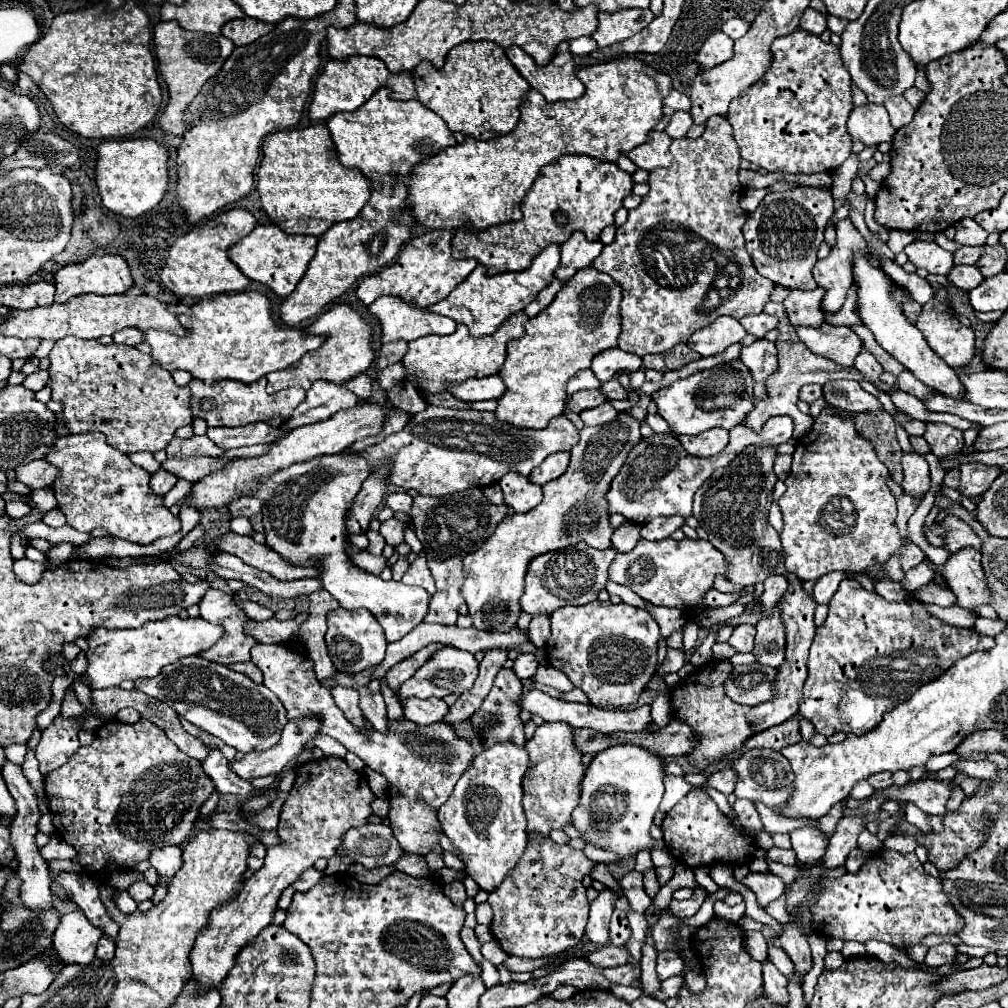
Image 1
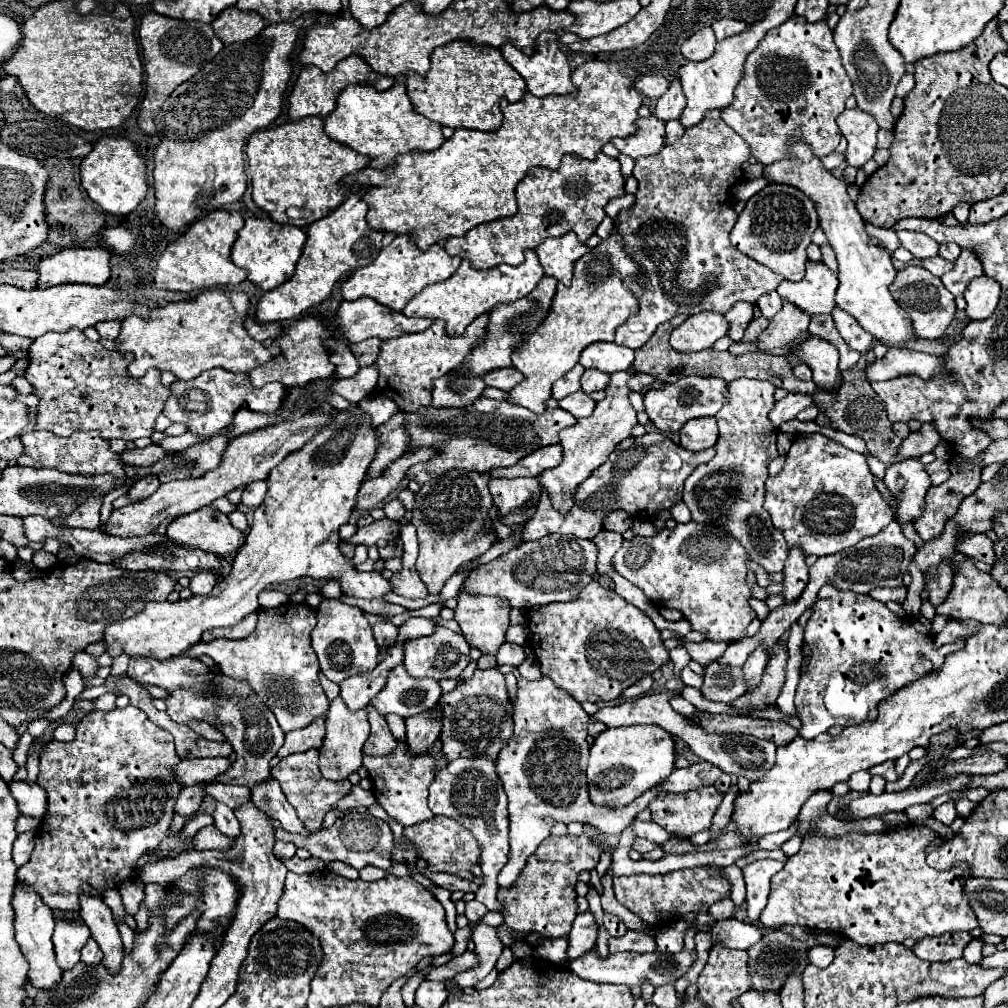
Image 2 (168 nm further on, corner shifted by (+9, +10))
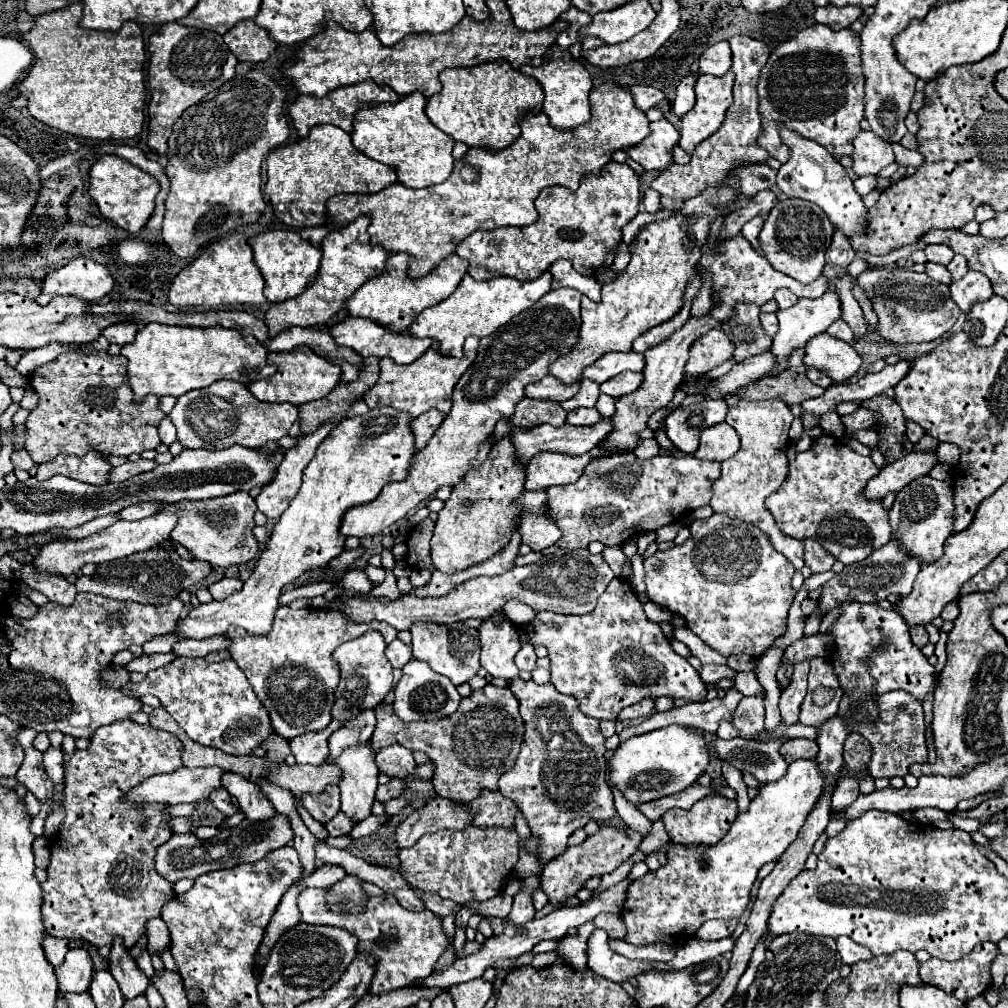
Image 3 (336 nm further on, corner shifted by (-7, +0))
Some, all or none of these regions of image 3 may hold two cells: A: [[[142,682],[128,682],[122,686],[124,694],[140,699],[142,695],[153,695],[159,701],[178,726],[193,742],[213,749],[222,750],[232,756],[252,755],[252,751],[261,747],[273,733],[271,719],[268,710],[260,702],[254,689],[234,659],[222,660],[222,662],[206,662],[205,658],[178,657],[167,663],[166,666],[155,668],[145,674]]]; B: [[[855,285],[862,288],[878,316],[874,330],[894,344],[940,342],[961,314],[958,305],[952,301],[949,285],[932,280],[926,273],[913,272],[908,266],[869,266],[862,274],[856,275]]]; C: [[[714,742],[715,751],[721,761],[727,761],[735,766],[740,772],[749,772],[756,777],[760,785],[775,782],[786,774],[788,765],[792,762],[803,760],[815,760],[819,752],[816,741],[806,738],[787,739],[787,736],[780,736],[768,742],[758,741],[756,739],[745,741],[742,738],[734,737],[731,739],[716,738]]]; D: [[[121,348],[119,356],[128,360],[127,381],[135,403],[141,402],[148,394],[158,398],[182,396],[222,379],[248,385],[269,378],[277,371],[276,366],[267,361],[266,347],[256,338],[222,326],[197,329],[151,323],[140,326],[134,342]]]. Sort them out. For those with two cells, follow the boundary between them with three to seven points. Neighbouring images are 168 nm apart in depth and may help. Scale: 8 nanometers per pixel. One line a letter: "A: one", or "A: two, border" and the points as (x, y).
A: one
B: one
C: two, border (786, 738), (780, 747), (780, 754), (788, 764)
D: one

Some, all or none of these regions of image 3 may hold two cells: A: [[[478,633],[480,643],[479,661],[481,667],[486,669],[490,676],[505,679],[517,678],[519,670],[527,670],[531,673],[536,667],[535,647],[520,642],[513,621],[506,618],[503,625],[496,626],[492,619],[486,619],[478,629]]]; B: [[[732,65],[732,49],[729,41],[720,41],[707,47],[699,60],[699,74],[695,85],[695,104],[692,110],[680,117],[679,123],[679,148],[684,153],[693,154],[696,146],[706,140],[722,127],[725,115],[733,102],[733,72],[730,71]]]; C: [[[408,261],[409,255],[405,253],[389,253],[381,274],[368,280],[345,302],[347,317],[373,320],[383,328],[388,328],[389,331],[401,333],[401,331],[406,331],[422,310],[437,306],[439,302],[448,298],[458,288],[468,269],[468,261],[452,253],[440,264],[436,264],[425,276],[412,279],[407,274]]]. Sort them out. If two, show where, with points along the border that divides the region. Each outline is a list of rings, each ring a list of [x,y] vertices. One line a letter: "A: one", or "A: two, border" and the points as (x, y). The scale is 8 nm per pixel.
A: two, border (522, 643), (514, 657), (515, 665), (519, 669)
B: two, border (729, 71), (718, 76), (699, 73)
C: one

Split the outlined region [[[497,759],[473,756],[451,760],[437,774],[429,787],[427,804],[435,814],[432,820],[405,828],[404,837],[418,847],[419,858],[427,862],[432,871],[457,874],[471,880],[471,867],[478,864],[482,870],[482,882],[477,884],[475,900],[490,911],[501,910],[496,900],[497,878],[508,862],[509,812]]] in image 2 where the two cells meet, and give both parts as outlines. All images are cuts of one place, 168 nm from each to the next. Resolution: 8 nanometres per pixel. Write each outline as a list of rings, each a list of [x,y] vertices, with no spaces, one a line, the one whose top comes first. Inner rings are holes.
[[[473,756],[451,760],[437,774],[429,787],[427,804],[435,815],[456,820],[460,827],[474,835],[479,846],[477,864],[482,870],[482,882],[477,884],[475,900],[490,911],[501,910],[496,900],[497,878],[508,862],[509,856],[509,812],[507,795],[504,791],[497,759],[487,756]]]
[[[435,815],[432,820],[416,824],[416,827],[405,828],[404,837],[418,847],[419,858],[427,862],[428,869],[457,874],[462,879],[473,878],[470,871],[478,862],[479,846],[474,835],[460,827],[456,820]]]

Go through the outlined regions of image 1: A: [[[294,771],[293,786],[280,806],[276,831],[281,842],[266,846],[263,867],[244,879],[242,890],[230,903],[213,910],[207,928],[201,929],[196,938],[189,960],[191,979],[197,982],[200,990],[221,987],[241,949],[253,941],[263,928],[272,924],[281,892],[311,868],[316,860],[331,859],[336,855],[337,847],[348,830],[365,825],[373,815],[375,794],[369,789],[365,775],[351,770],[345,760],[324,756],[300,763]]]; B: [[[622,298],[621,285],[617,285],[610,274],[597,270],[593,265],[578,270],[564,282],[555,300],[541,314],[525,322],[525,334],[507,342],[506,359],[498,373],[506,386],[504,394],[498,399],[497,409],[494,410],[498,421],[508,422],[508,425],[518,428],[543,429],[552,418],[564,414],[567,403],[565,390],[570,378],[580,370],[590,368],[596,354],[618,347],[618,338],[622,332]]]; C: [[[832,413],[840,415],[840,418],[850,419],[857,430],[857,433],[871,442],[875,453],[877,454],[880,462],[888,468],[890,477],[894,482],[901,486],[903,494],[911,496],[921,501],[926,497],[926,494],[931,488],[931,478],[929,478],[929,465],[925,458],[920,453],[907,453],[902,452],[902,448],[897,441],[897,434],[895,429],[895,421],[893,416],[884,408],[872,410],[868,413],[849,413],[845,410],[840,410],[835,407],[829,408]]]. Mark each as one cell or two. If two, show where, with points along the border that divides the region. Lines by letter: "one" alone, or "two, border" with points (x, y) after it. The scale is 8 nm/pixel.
A: one
B: one
C: two, border (903, 452), (900, 462), (903, 476), (899, 484)

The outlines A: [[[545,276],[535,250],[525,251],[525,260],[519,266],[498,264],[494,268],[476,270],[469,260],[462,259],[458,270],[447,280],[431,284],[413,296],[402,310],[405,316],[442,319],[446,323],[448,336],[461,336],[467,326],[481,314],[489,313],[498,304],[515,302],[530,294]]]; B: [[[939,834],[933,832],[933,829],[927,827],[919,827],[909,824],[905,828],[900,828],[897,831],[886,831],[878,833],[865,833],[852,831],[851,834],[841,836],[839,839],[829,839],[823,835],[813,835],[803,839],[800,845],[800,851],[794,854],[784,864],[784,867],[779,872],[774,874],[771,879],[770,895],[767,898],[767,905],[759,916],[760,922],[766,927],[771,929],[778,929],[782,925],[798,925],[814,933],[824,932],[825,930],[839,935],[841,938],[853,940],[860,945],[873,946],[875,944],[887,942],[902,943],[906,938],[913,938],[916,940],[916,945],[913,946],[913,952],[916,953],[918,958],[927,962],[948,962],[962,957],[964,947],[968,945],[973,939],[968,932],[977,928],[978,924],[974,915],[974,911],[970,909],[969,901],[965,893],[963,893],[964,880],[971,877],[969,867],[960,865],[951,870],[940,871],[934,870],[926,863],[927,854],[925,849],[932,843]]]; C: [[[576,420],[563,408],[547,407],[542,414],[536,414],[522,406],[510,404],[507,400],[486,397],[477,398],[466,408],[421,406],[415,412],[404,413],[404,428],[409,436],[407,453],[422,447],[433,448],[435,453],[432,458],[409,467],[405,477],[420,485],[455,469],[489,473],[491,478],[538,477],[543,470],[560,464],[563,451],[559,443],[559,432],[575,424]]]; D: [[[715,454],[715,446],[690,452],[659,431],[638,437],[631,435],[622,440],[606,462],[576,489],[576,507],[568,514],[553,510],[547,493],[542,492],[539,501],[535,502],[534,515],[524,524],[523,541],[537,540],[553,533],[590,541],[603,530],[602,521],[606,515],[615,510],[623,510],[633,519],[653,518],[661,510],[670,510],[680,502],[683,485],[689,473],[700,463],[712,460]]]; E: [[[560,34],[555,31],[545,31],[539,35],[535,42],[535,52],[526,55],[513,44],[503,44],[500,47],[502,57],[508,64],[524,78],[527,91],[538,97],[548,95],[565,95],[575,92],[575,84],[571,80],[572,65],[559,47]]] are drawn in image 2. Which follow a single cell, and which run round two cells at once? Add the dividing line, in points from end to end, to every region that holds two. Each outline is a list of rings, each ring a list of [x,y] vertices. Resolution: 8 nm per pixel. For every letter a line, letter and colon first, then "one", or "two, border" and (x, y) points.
A: one
B: two, border (967, 931), (946, 931), (937, 935), (921, 937), (917, 941)
C: two, border (558, 443), (536, 448), (518, 462), (508, 467), (491, 468), (488, 472)
D: one
E: one

